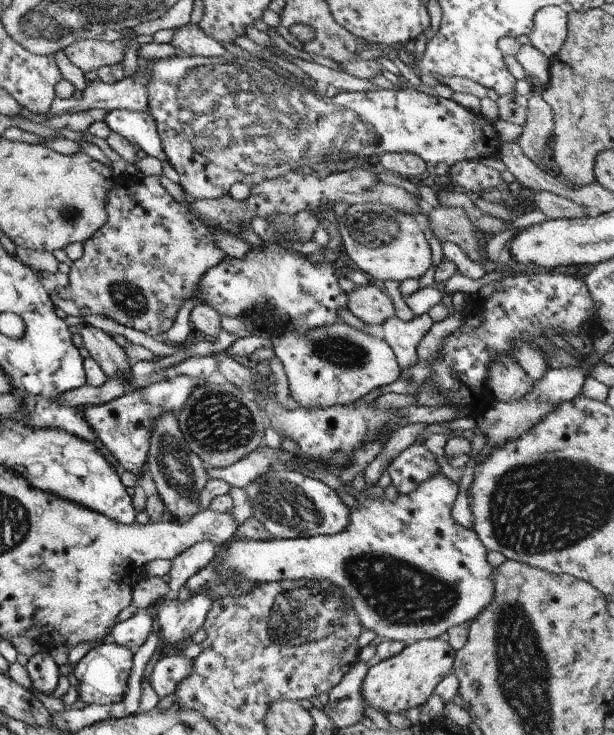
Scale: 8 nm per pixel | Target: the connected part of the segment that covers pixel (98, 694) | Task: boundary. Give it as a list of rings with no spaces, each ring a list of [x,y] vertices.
[[[104,640],[91,648],[75,664],[72,674],[77,679],[76,691],[78,704],[109,705],[121,701],[123,697],[126,681],[132,668],[132,657],[135,655],[133,650],[127,649],[122,645],[117,645],[112,640]]]

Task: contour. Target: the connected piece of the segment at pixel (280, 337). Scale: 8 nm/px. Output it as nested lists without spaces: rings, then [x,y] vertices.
[[[337,321],[302,333],[279,329],[272,331],[269,340],[283,368],[292,402],[303,407],[325,409],[345,405],[399,377],[395,356],[382,337]]]

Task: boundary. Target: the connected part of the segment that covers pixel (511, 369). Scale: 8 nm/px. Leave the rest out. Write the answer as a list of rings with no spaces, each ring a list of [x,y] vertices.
[[[498,355],[488,369],[488,388],[493,400],[519,401],[528,394],[534,382],[513,359]]]

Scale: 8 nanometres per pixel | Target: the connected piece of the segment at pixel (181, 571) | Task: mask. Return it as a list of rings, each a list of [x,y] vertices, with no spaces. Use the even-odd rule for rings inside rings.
[[[206,541],[193,544],[170,562],[171,567],[166,582],[170,594],[175,595],[181,586],[202,567],[212,562],[216,547]]]

